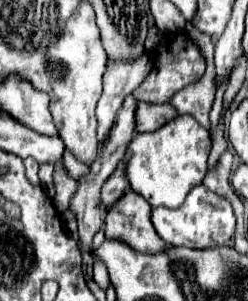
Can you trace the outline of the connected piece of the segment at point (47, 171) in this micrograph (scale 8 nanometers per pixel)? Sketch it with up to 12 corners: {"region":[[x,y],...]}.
{"region":[[54,165],[39,166],[39,178],[50,198],[56,192],[53,183]]}

